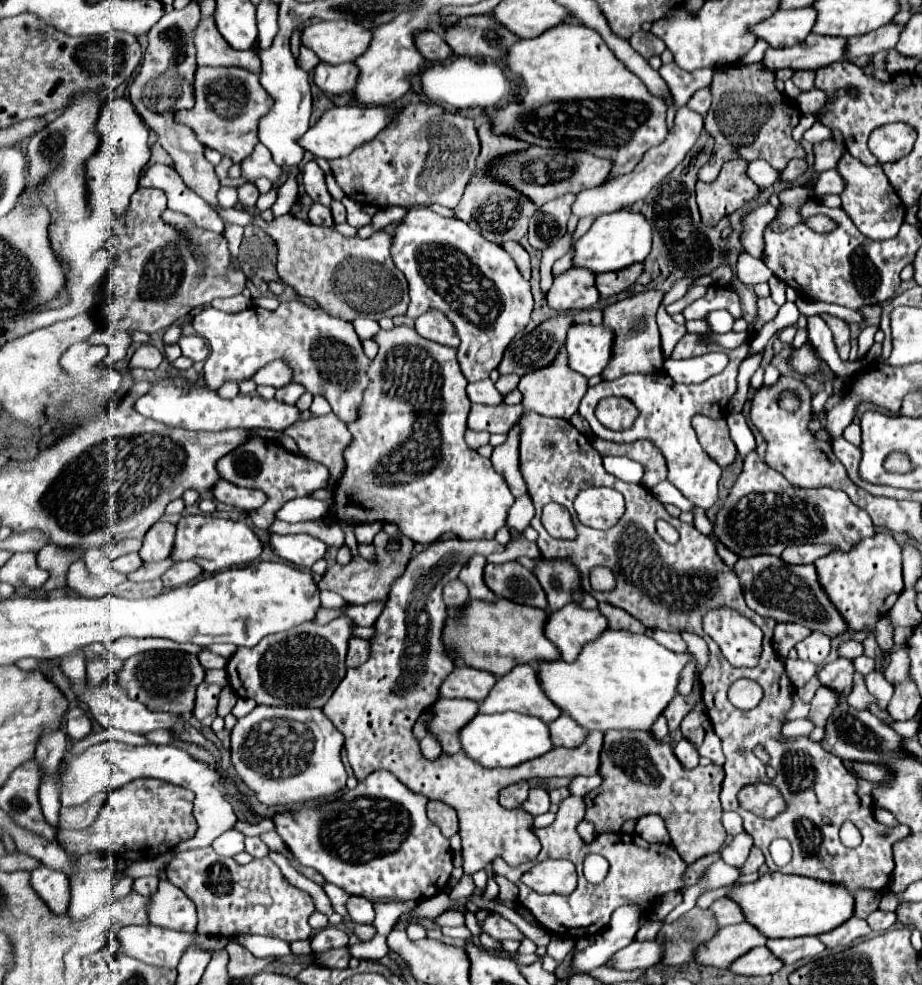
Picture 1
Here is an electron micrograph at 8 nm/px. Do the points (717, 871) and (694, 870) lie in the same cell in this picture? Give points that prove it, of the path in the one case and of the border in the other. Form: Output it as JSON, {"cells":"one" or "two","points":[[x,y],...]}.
{"cells":"two","points":[[687,887],[696,884],[702,872],[712,862],[721,859]]}

